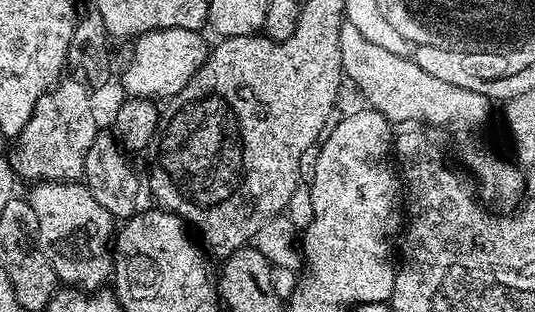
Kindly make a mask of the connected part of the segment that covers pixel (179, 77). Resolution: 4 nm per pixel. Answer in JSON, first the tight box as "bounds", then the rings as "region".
{"bounds":[121,29,209,98],"region":[[[191,29],[150,30],[132,43],[129,62],[121,74],[121,84],[130,97],[168,98],[176,94],[203,66],[209,53],[203,34]]]}

